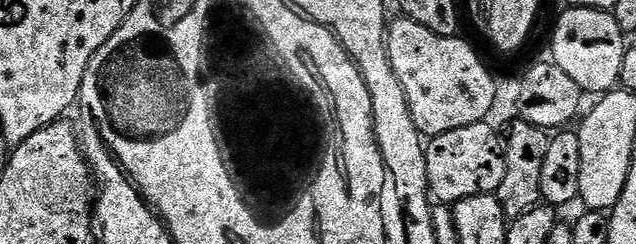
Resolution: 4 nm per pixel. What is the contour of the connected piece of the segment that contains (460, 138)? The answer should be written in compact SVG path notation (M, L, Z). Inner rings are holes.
M491 123L462 126L462 130L450 130L450 134L433 136L427 141L424 149L426 158L426 178L428 191L433 201L444 206L455 206L462 198L491 196L502 186L502 177L506 175L506 154L504 153L505 137L491 128Z

